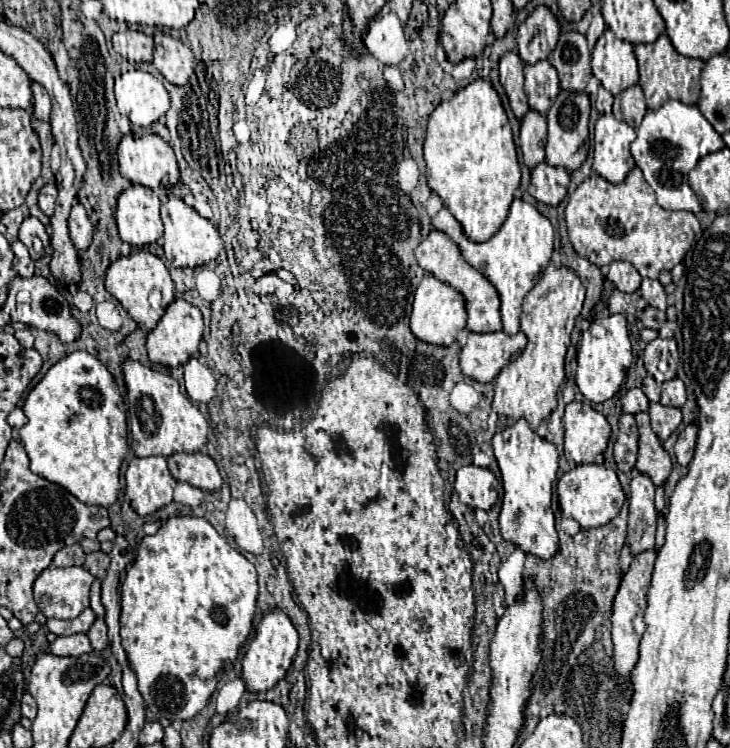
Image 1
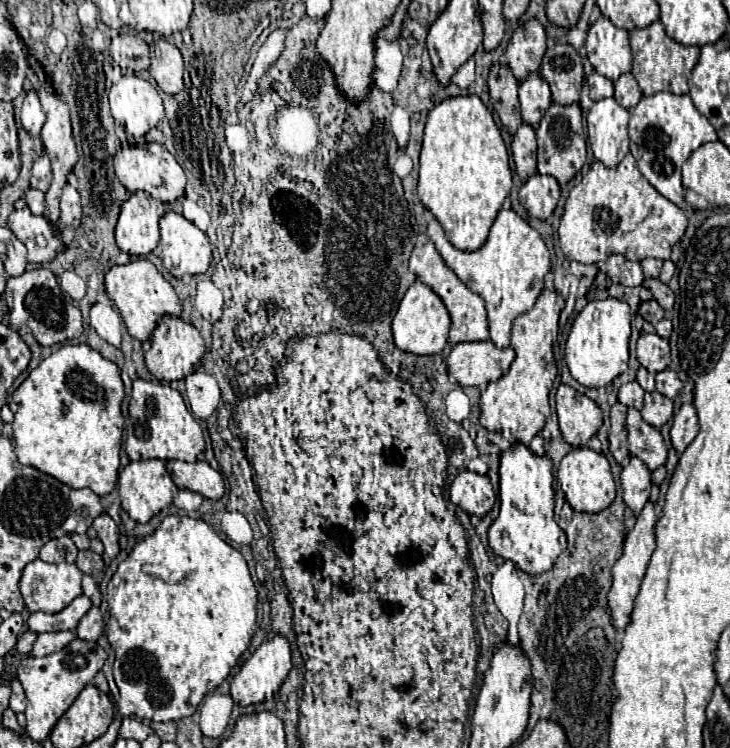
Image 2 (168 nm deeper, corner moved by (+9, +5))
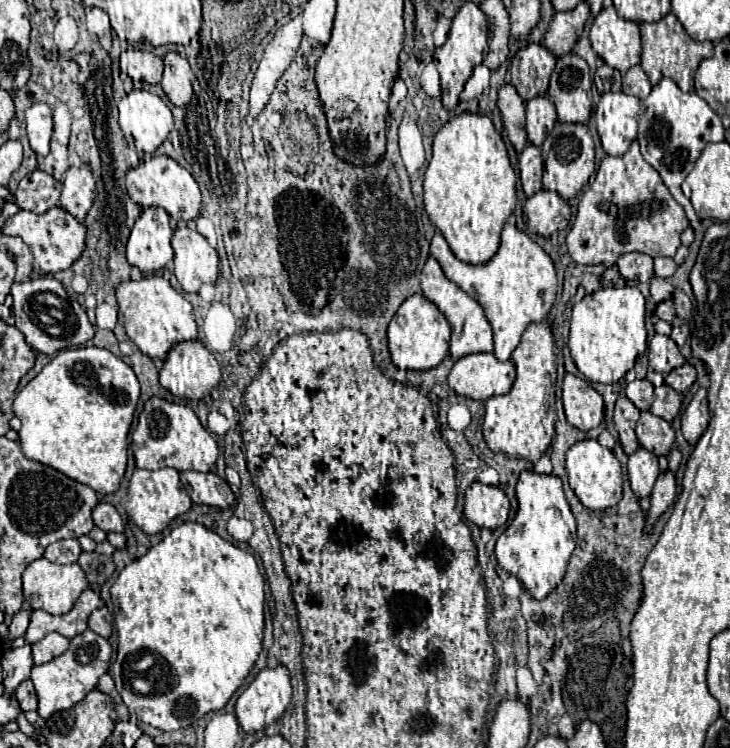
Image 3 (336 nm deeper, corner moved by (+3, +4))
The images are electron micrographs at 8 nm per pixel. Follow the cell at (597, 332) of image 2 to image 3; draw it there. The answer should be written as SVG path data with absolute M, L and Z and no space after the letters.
M635 287L601 289L585 295L571 315L569 351L577 369L593 383L617 383L647 349L645 297Z

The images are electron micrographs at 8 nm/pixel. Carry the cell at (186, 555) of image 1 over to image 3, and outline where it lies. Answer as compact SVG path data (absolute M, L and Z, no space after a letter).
M181 523L175 529L169 531L167 537L163 537L157 545L153 545L147 555L135 559L133 563L129 563L127 567L121 569L119 577L115 579L113 587L111 587L111 599L113 599L113 617L114 628L117 633L117 659L115 665L111 667L117 691L123 699L123 703L127 705L129 713L135 715L137 719L141 719L143 723L149 723L157 729L163 731L175 731L181 727L187 727L191 723L195 723L197 719L201 719L203 715L207 715L213 709L223 709L225 703L231 699L231 695L237 691L237 687L243 683L243 679L249 675L259 651L261 651L261 641L264 634L264 577L259 573L257 561L249 551L243 551L239 547L235 547L233 543L221 539L215 531L207 529L201 523Z

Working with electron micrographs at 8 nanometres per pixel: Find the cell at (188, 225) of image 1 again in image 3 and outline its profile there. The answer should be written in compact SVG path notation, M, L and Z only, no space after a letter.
M181 223L173 237L171 247L175 251L175 277L187 293L197 293L203 283L215 283L219 275L217 251L207 243L207 239Z

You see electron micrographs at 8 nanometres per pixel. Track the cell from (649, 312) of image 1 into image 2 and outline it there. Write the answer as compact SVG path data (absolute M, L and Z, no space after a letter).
M649 300L649 302L641 302L641 306L639 306L639 314L647 320L647 322L651 322L653 326L663 318L663 314L665 314L665 310L657 304L657 300Z

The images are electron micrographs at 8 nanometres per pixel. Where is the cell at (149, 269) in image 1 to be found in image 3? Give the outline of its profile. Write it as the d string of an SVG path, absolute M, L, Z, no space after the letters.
M145 273L141 279L123 281L117 287L119 311L125 315L125 331L129 339L151 359L165 359L167 351L179 343L197 339L197 323L191 311L191 303L171 287L161 273Z

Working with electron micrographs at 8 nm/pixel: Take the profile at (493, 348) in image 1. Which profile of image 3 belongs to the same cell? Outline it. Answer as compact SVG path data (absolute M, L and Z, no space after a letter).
M471 353L455 361L447 381L457 395L485 401L511 389L515 365L511 359L499 361L493 353Z

